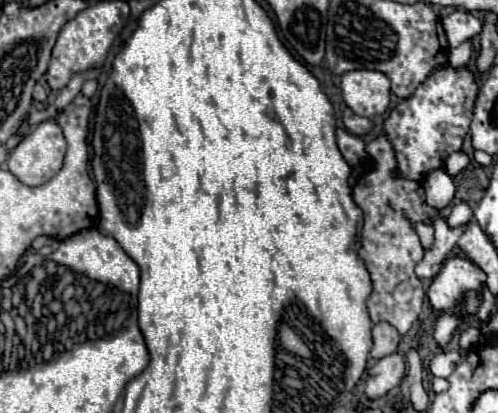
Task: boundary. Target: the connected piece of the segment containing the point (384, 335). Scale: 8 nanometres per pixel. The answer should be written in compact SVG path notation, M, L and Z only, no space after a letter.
M384 323L372 325L372 339L374 339L374 347L370 351L370 357L374 357L374 359L382 359L388 353L394 353L400 343L400 335L396 333L396 329L392 329L392 325L384 325Z

